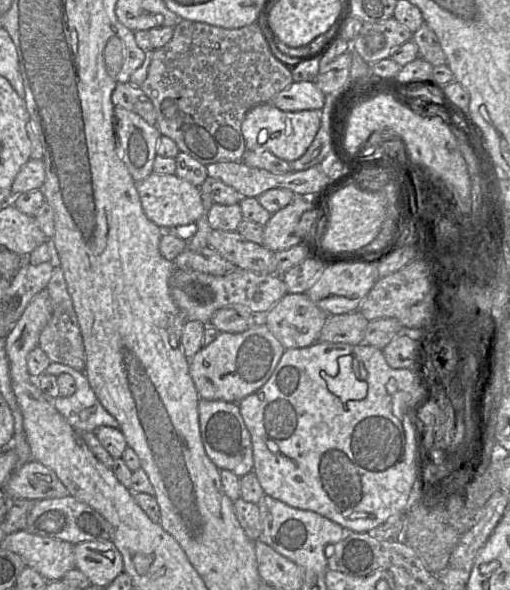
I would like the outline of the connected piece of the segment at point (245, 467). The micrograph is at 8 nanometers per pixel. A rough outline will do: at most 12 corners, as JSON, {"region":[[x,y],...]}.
{"region":[[200,399],[202,442],[220,470],[253,472],[238,403]]}

